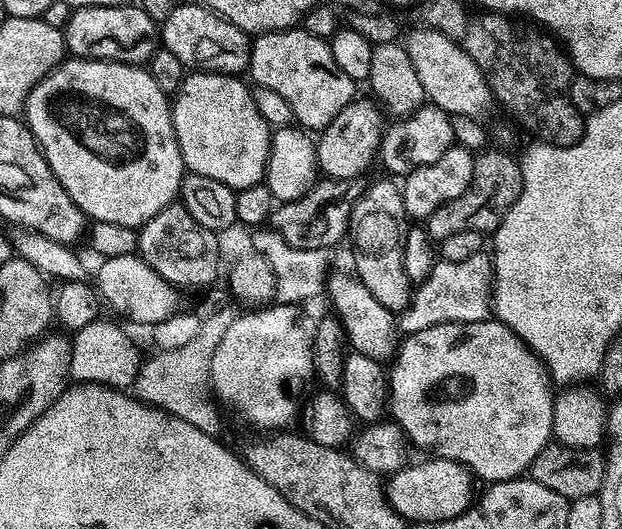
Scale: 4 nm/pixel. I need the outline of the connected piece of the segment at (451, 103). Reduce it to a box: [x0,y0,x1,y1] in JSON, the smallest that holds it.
[406,29,494,119]

